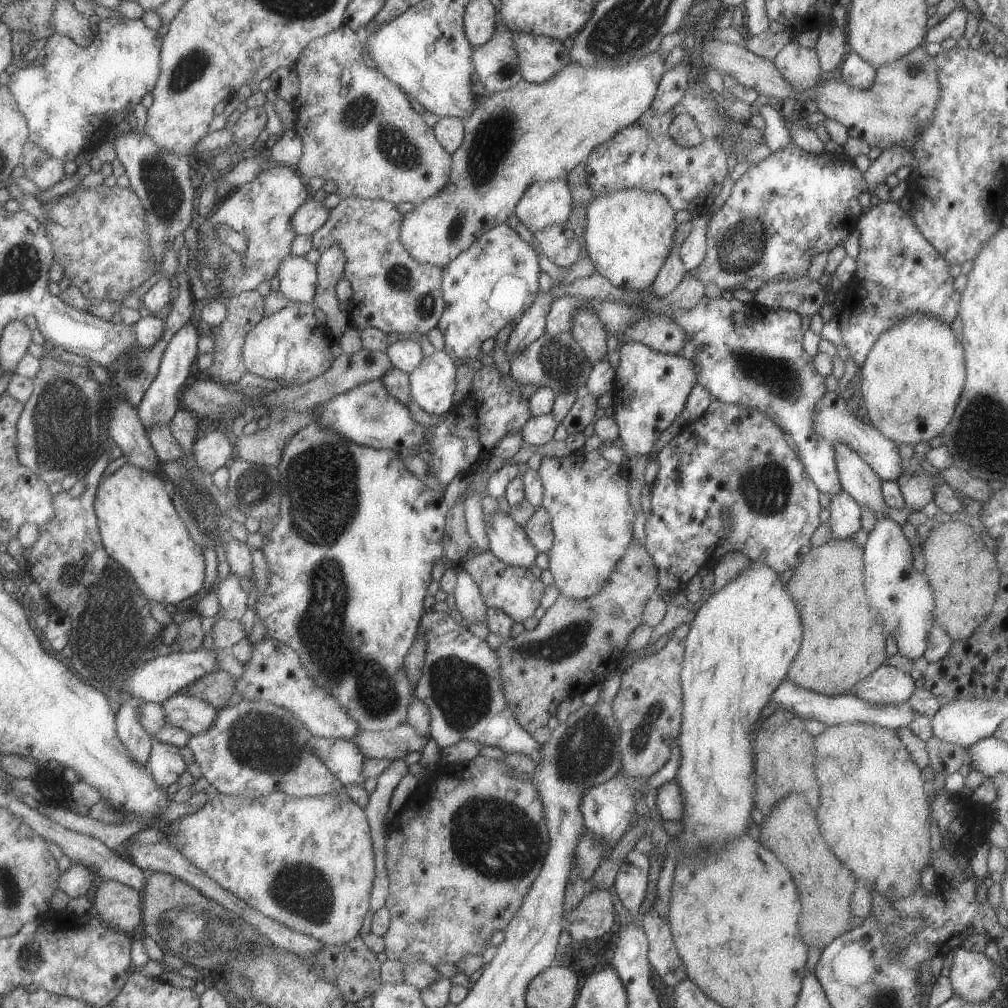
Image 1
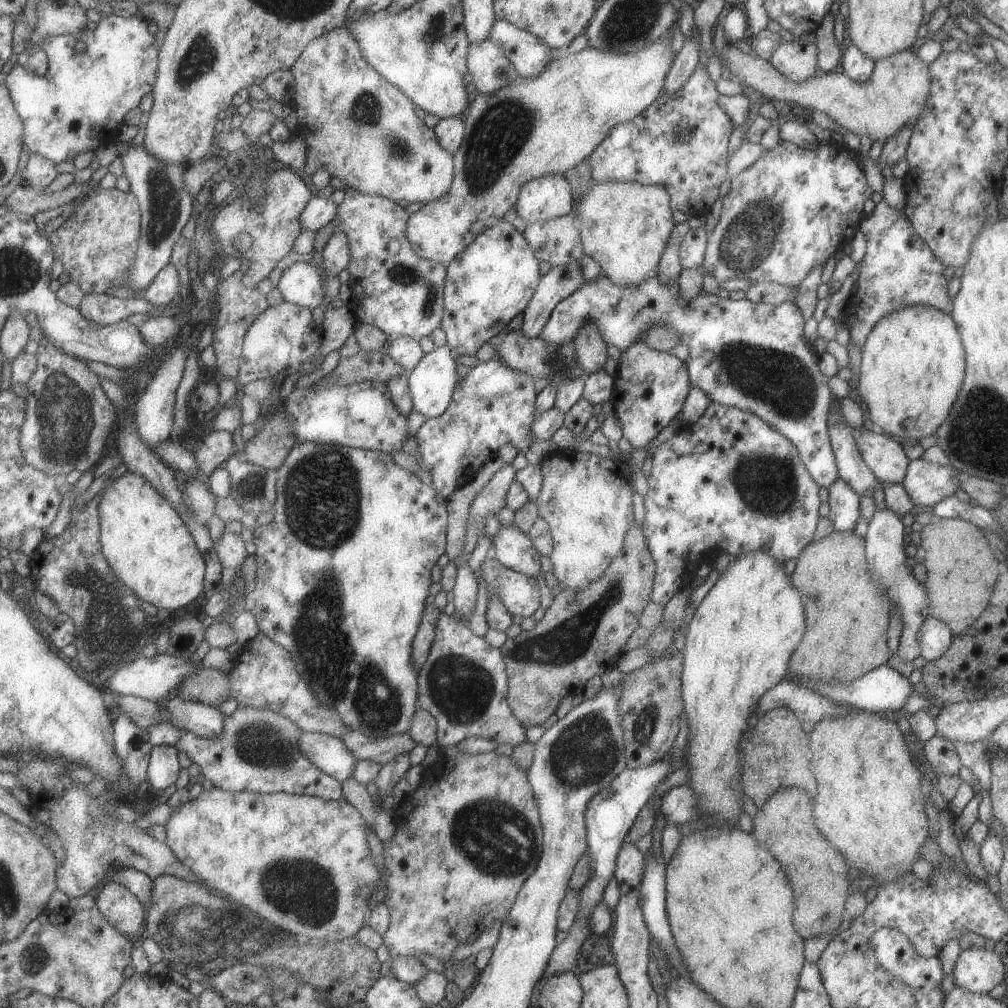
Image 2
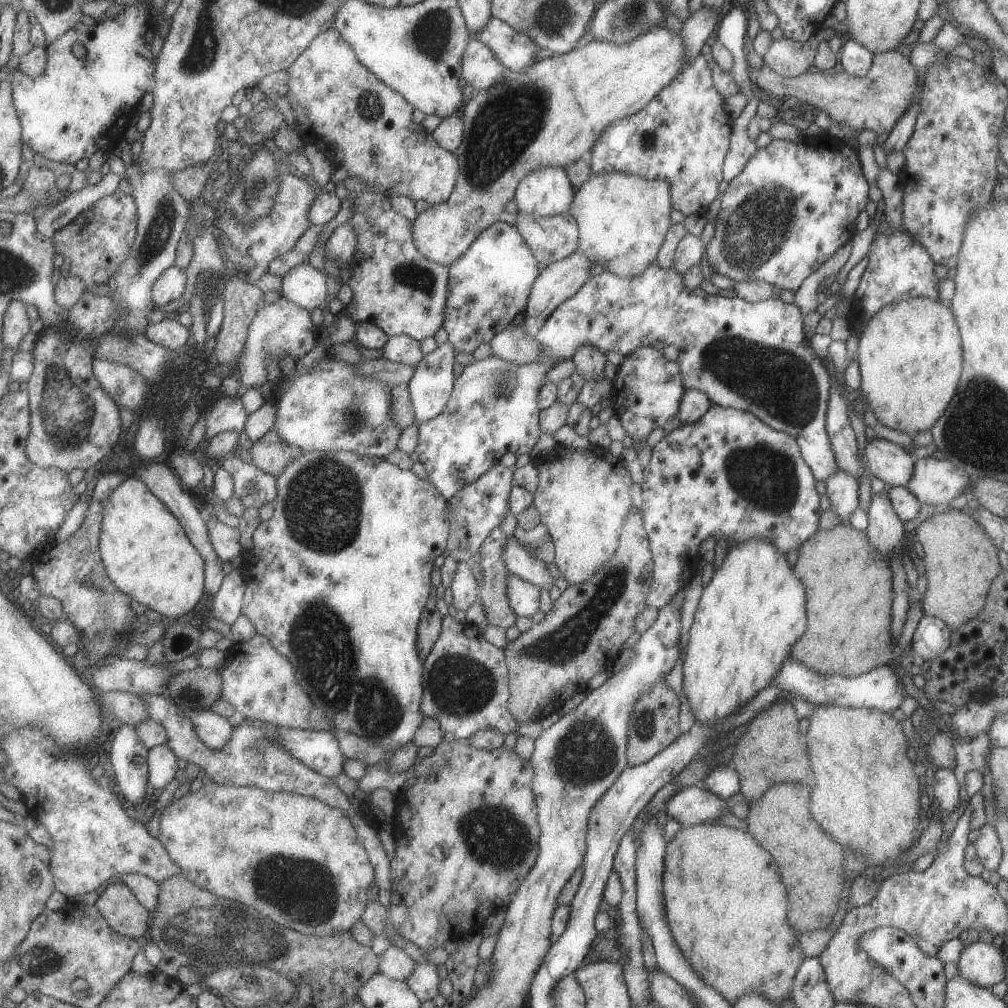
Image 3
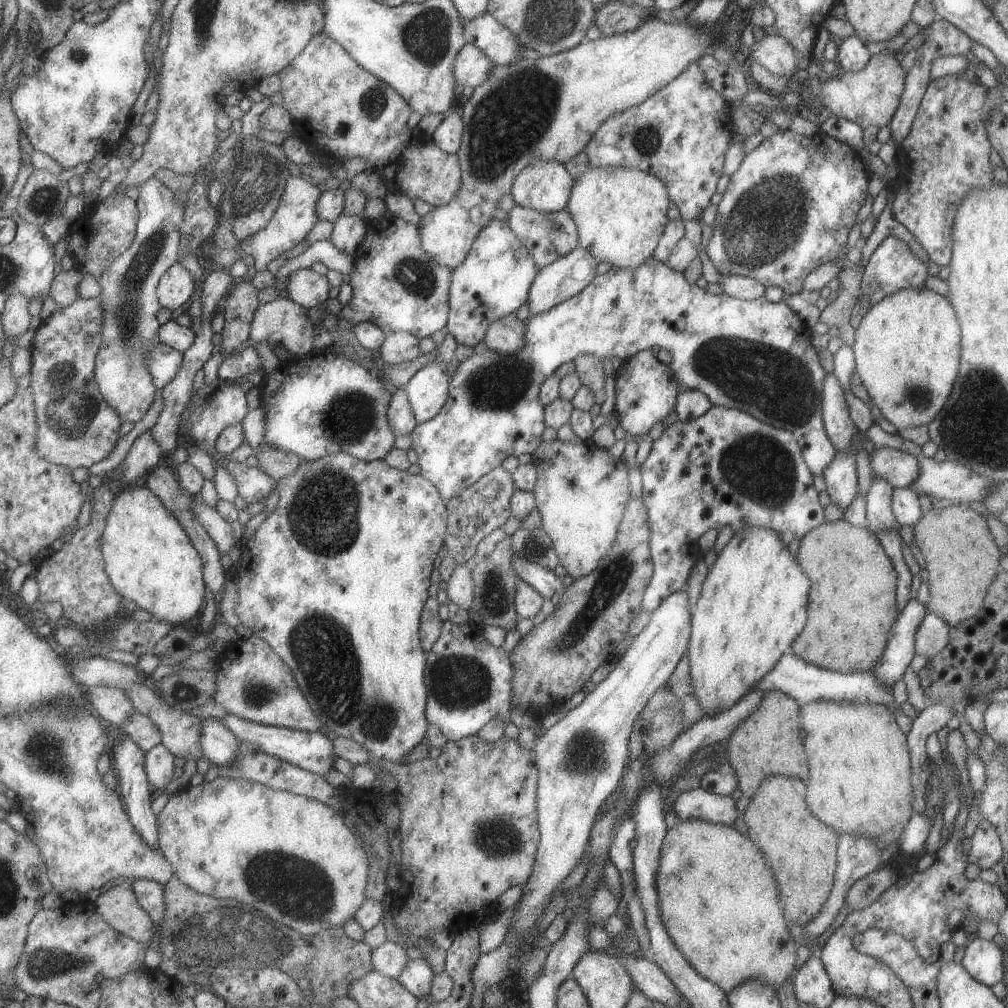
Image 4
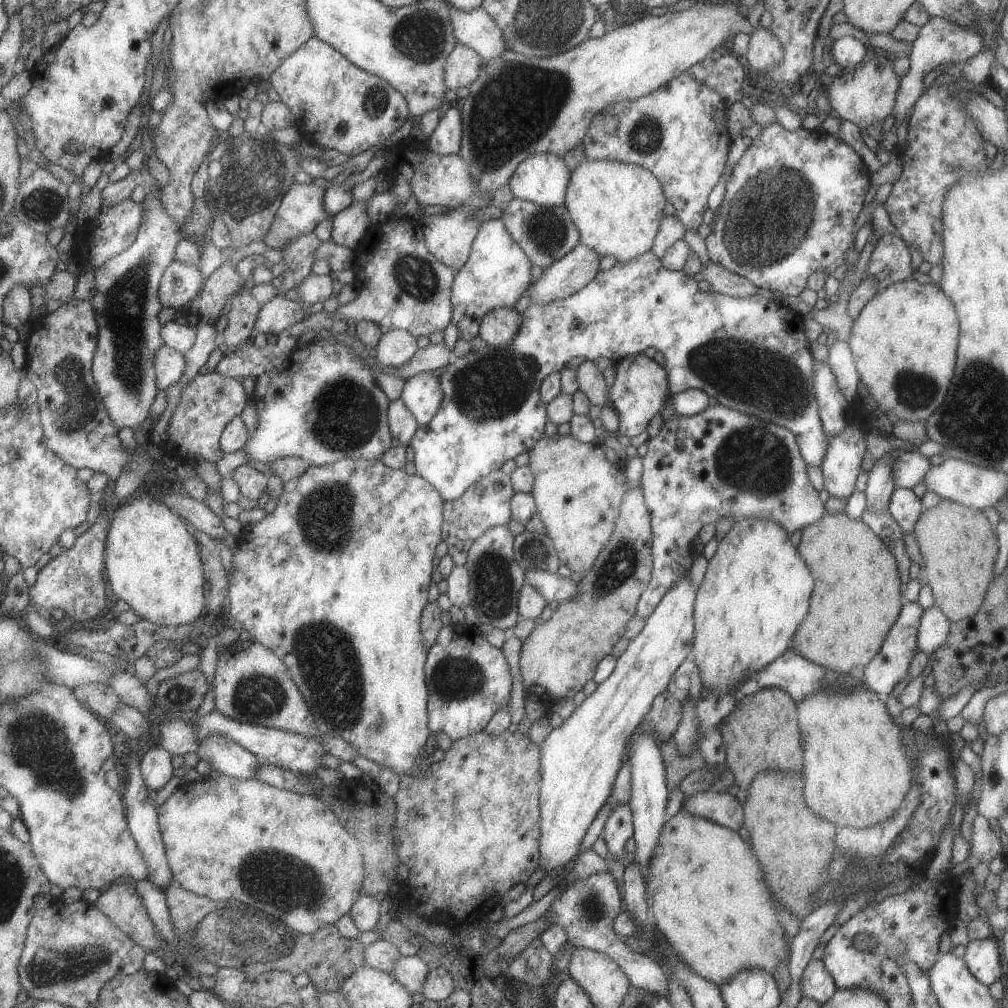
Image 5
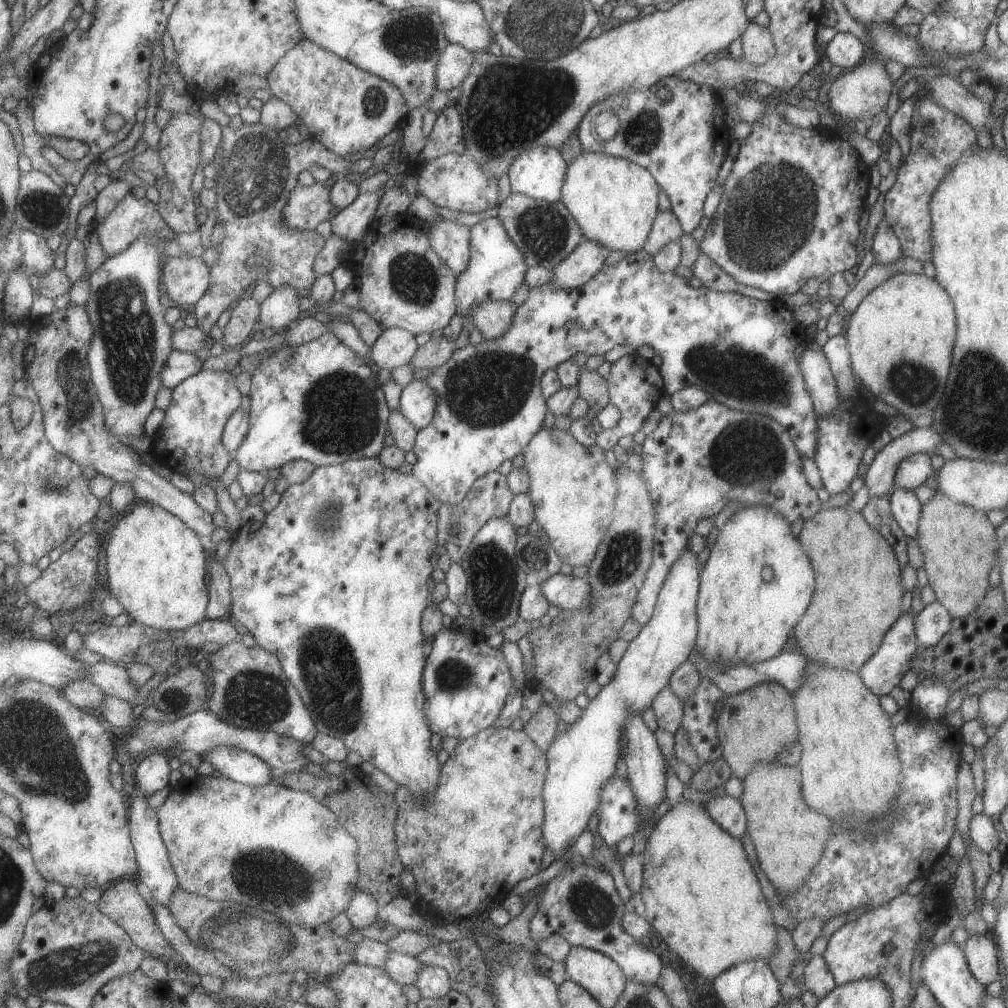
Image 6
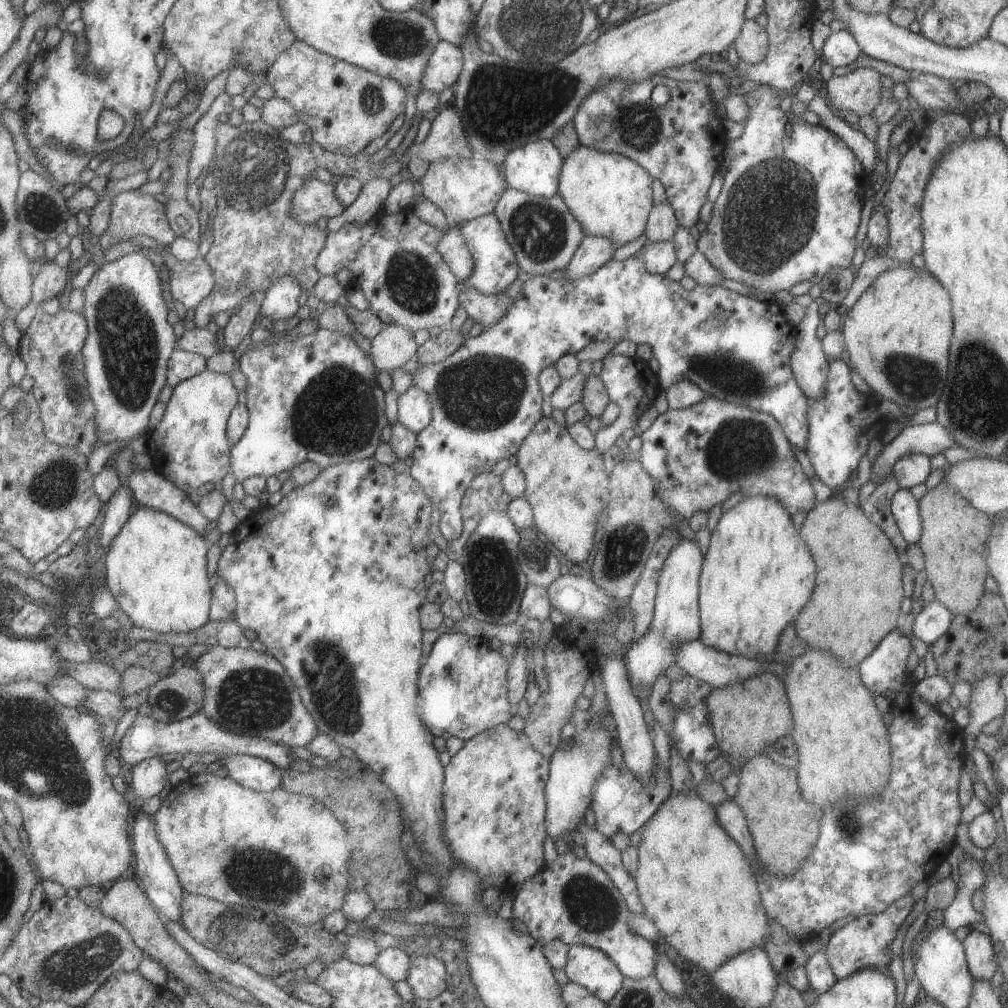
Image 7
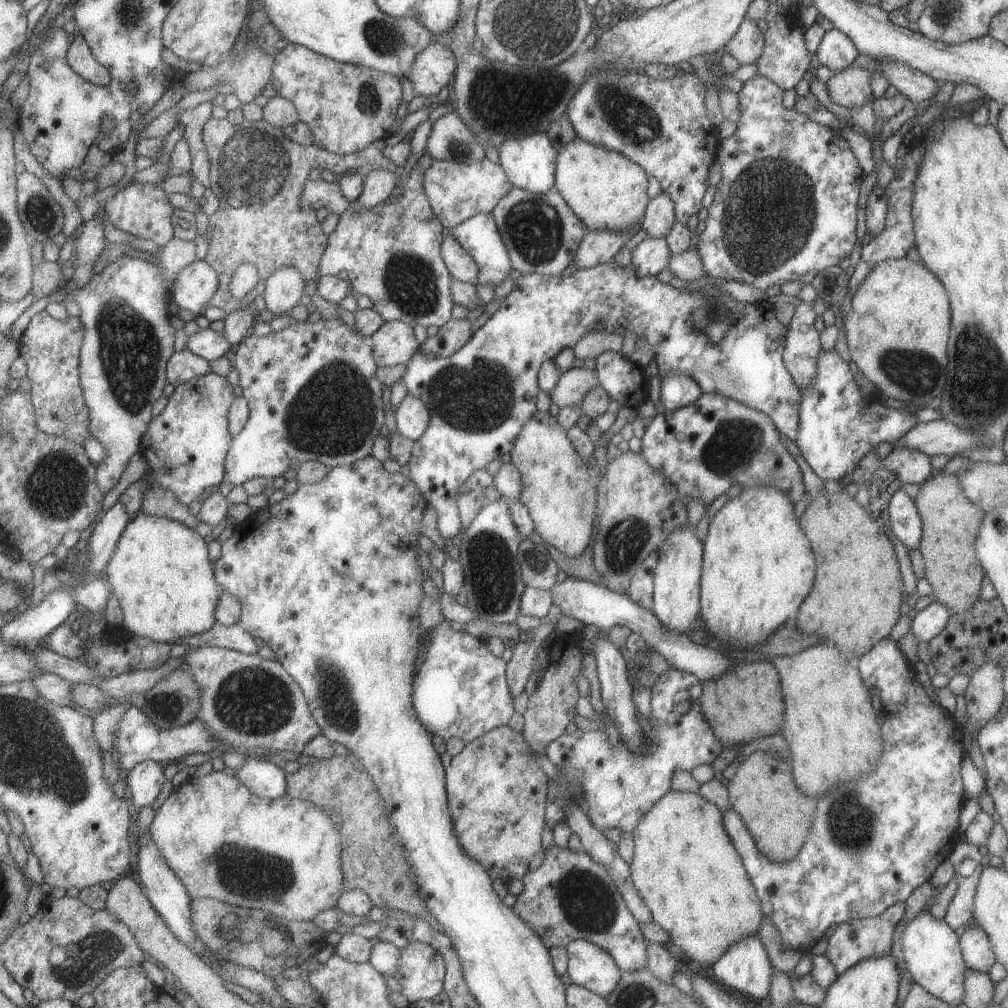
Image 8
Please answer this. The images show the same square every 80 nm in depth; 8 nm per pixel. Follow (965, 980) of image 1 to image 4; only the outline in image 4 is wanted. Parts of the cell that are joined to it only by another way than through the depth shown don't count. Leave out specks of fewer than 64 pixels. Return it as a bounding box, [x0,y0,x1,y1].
[960,938,1003,987]

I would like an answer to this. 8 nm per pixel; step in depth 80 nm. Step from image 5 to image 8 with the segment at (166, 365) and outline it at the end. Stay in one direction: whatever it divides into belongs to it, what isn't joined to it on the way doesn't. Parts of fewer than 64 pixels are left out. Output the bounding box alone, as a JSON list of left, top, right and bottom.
[168,350,211,388]

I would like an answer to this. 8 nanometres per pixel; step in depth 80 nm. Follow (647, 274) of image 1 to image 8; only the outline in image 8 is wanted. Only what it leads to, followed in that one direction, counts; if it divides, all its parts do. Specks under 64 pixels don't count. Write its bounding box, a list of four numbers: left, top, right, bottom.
[553,136,649,233]

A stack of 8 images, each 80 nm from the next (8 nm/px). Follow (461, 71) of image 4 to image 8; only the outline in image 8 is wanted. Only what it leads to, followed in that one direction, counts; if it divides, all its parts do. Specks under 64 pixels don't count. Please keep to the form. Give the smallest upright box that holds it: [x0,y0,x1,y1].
[406,41,456,98]

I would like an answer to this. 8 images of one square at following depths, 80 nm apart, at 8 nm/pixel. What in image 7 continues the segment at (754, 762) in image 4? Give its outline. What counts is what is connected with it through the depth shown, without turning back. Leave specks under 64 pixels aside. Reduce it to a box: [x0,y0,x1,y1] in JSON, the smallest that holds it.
[705,673,793,769]

